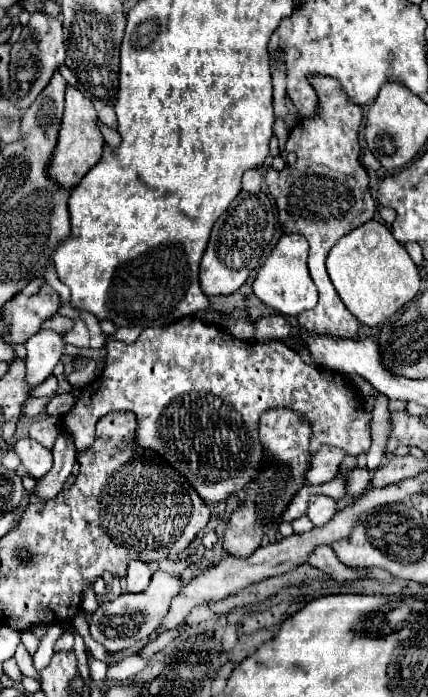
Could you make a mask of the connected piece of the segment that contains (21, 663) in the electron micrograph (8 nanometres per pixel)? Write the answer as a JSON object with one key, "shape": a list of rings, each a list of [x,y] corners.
{"shape":[[[18,644],[14,658],[16,658],[18,668],[20,668],[20,672],[22,672],[24,676],[32,676],[32,678],[40,680],[40,674],[38,674],[38,672],[34,670],[34,666],[32,666],[32,656],[30,656],[30,652],[26,650],[24,644]]]}

